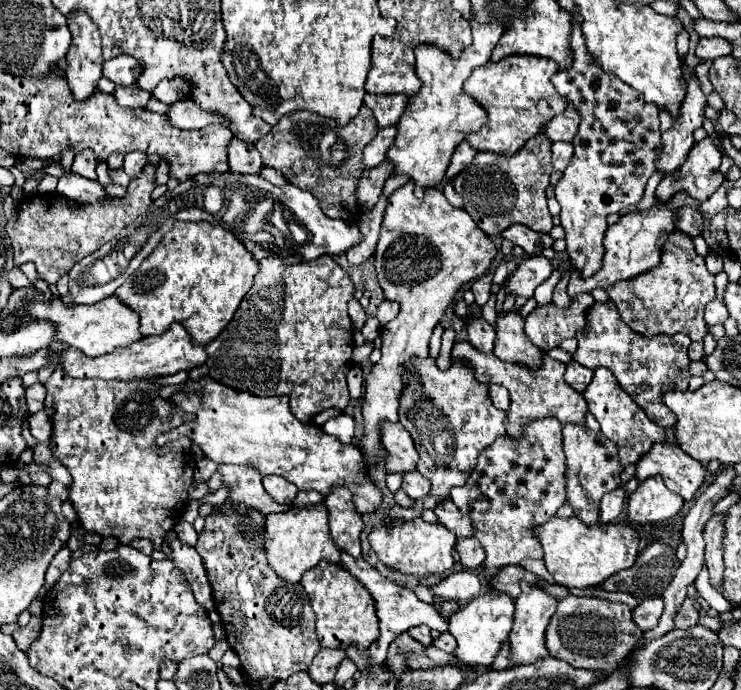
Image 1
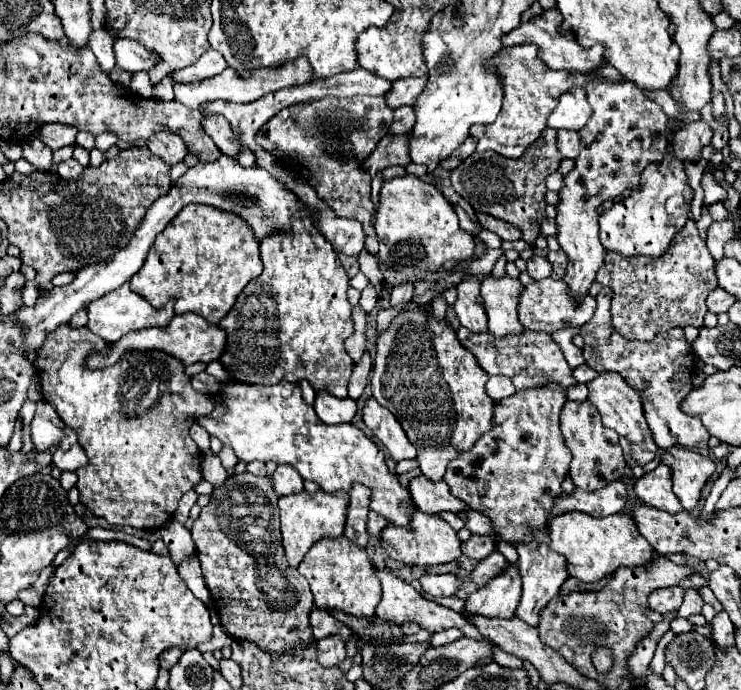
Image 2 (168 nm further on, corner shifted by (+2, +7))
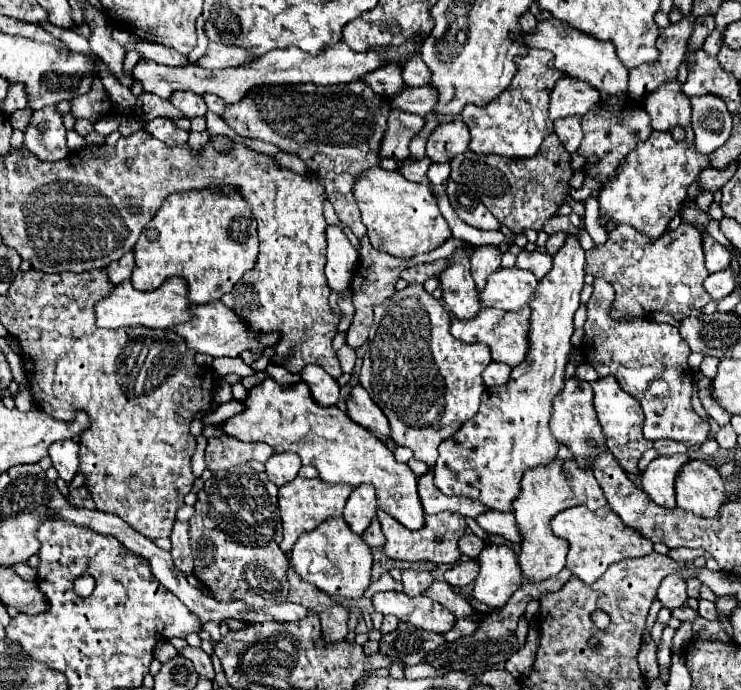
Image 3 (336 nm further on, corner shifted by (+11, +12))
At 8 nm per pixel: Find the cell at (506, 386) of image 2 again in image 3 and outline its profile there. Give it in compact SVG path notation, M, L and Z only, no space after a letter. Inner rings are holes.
M490 362L482 374L484 384L486 386L500 386L506 384L506 380L510 378L510 368L508 364L500 364L500 362Z

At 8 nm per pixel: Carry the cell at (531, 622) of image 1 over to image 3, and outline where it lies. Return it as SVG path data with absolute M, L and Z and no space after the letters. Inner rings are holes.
M552 460L552 464L546 464L544 468L532 468L524 472L522 476L522 490L520 496L514 500L512 508L516 514L516 522L520 526L520 532L524 536L522 552L518 556L518 564L522 570L522 576L526 582L540 582L550 576L556 576L566 566L566 556L569 543L566 539L554 536L550 532L550 520L572 506L586 504L588 508L602 508L606 506L606 498L592 476L590 468L580 468L576 460Z

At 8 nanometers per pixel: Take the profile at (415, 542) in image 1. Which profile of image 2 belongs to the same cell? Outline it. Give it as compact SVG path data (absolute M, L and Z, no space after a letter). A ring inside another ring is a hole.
M419 509L413 513L409 529L397 527L397 525L385 527L381 531L381 547L389 553L391 559L401 561L405 565L429 567L429 565L449 563L449 561L455 561L461 557L461 541L457 539L457 533L453 531L453 527L447 521L443 521L441 517L421 513Z

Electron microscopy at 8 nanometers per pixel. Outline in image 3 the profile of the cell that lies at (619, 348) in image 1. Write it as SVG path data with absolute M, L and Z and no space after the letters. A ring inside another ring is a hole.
M596 278L594 292L588 300L588 320L584 324L584 340L582 340L582 354L584 360L594 366L594 370L604 376L614 376L624 392L634 396L646 414L644 422L644 436L648 440L676 440L686 444L688 448L694 444L706 442L706 434L710 430L708 422L700 418L692 404L692 370L688 366L690 348L682 340L678 328L670 324L658 324L648 318L624 318L616 322L612 318L614 310L614 292L612 286ZM664 382L666 396L656 396L654 384Z

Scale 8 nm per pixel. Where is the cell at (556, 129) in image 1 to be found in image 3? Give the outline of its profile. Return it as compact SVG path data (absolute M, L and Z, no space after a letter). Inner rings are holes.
M562 76L550 94L550 118L558 120L572 114L584 116L590 106L598 102L600 92L594 86L574 76Z

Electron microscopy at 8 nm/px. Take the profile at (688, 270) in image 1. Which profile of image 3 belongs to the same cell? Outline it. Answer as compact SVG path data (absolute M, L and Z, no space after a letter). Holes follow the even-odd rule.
M620 224L608 232L604 246L594 246L586 252L586 274L604 278L616 290L616 320L624 316L650 318L654 312L666 312L674 320L702 314L704 304L710 300L702 286L708 270L704 266L702 234L680 224L674 232L666 232L656 240L648 240L636 228Z

